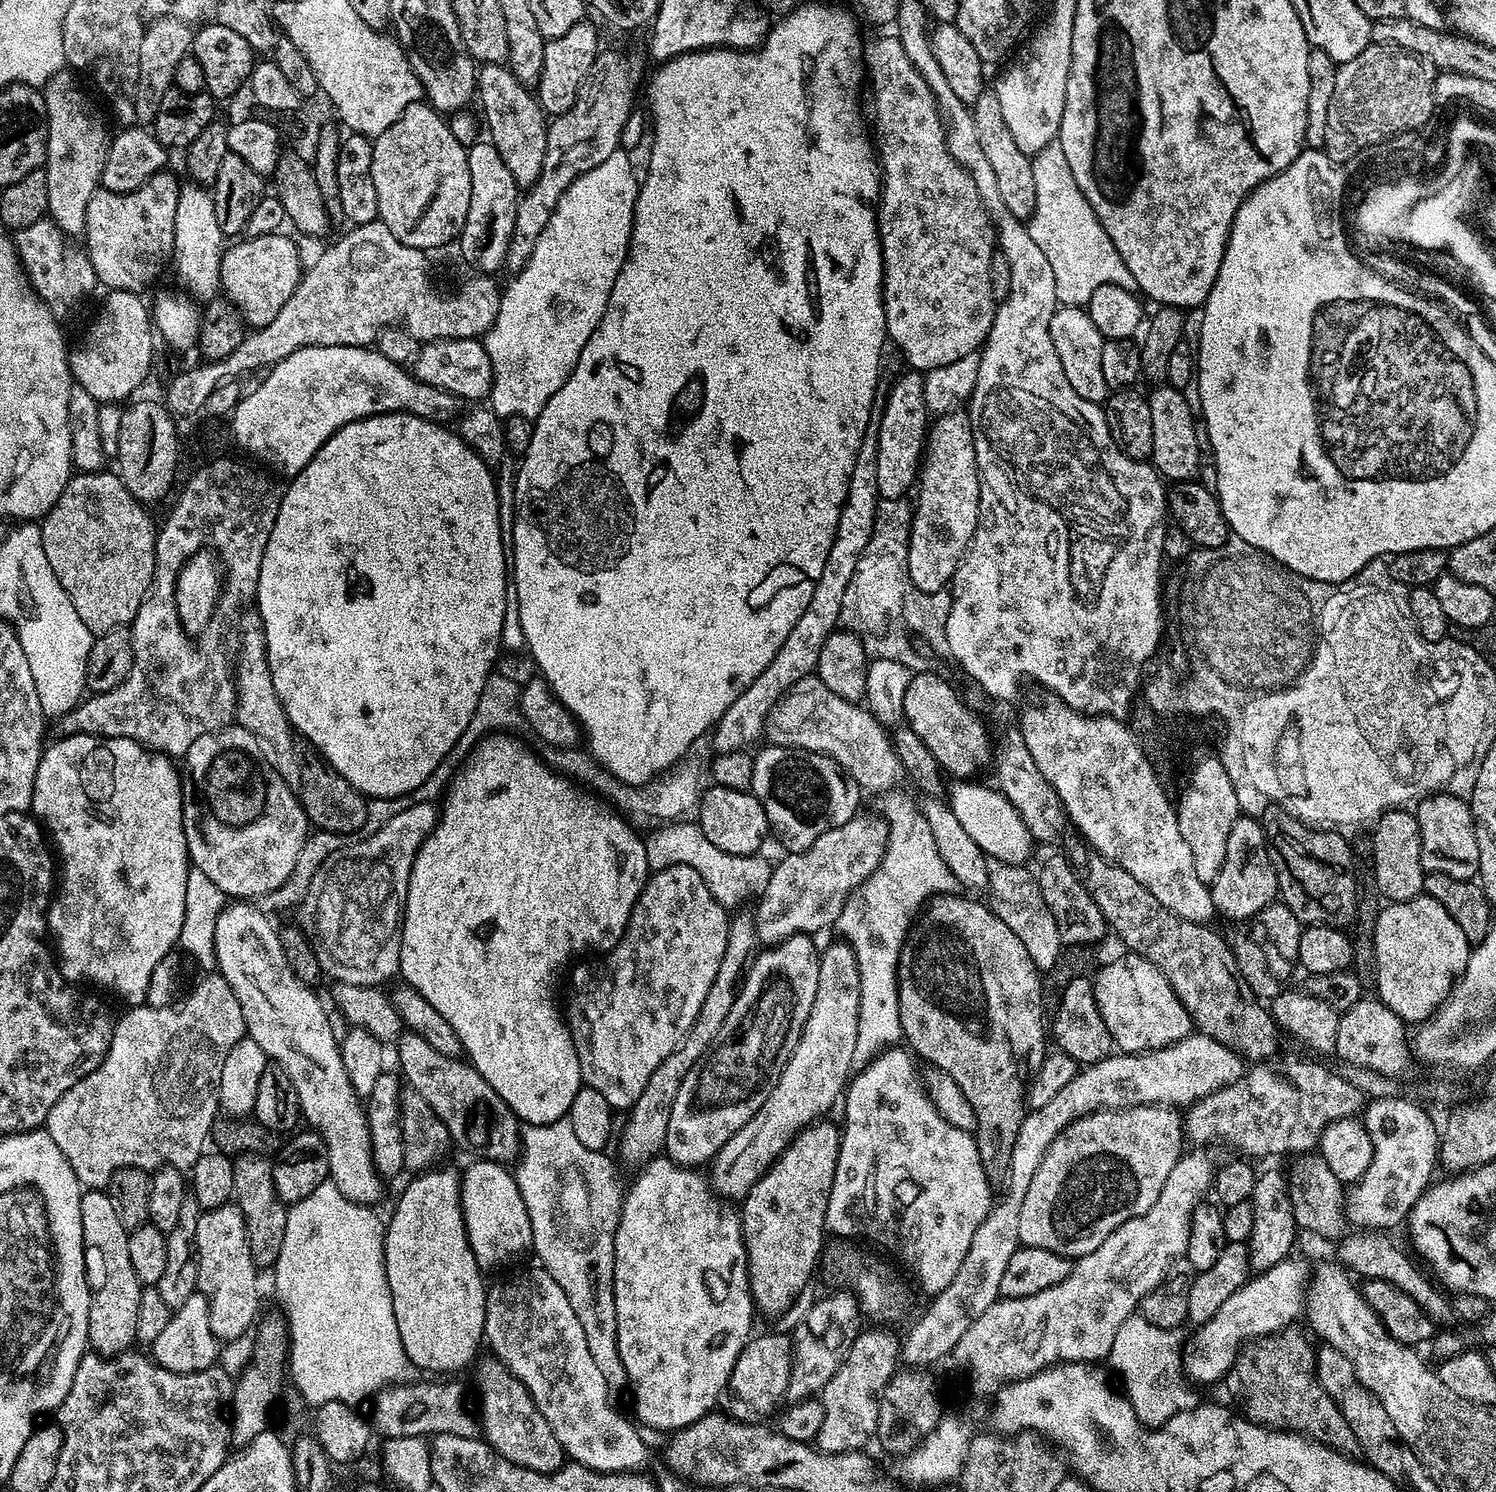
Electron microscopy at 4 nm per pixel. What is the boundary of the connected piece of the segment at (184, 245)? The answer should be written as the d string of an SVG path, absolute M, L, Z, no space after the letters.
M199 182L181 183L178 210L174 214L174 246L171 263L174 268L176 264L177 278L182 283L188 284L187 291L197 301L207 302L221 291L220 267L225 251L226 237L222 226L218 226L218 214L214 208L211 191Z

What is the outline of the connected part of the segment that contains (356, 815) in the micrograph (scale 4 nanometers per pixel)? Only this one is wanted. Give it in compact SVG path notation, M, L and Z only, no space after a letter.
M304 746L300 753L300 786L298 795L304 813L308 815L309 825L321 828L324 832L337 832L340 836L348 836L356 832L368 820L369 801L334 766L328 763L319 751Z

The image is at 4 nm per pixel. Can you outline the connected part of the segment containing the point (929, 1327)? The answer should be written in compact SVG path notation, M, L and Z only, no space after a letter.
M1190 1034L1177 1044L1160 1048L1157 1052L1113 1054L1102 1062L1087 1065L1077 1071L1074 1079L1066 1082L1066 1086L1062 1086L1062 1090L1058 1090L1054 1098L1046 1102L1046 1106L1031 1109L1025 1115L1014 1142L1008 1178L1003 1185L1004 1193L1001 1196L999 1193L982 1226L978 1226L974 1232L974 1242L970 1242L970 1250L966 1250L966 1258L962 1266L958 1266L954 1282L950 1282L946 1290L931 1297L932 1305L917 1318L908 1338L906 1336L903 1339L903 1363L927 1369L932 1366L928 1364L938 1363L943 1356L951 1357L962 1334L966 1334L973 1322L982 1318L982 1314L986 1314L986 1310L990 1310L990 1306L1001 1299L1002 1274L1010 1263L1010 1257L1021 1247L1018 1213L1022 1211L1022 1198L1026 1198L1026 1190L1030 1190L1030 1182L1046 1150L1067 1124L1080 1116L1114 1108L1137 1108L1147 1104L1191 1106L1220 1088L1230 1086L1241 1079L1245 1072L1245 1061L1237 1052L1209 1036Z

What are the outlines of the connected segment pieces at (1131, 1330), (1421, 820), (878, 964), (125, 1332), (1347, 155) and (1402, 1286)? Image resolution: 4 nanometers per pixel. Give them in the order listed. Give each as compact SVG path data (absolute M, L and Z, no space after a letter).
M1133 1314L1118 1328L1114 1346L1106 1358L1107 1363L1121 1375L1122 1392L1128 1397L1130 1406L1139 1409L1140 1404L1144 1404L1143 1419L1153 1420L1148 1422L1156 1426L1165 1424L1179 1412L1194 1408L1198 1403L1198 1397L1188 1392L1187 1386L1180 1381L1180 1368L1184 1363L1184 1337L1181 1334L1179 1329L1156 1327L1143 1316Z
M1429 794L1415 805L1414 815L1422 838L1420 861L1425 873L1450 874L1450 878L1475 881L1480 863L1472 809L1467 799L1459 800L1456 796L1446 795Z
M893 790L883 797L878 809L879 815L888 824L888 845L884 851L882 862L849 894L847 902L842 906L842 914L838 914L834 928L840 931L843 939L852 947L858 958L858 974L860 975L860 1014L858 1016L858 1042L854 1046L853 1069L866 1067L885 1048L891 1048L901 1039L900 1031L900 955L904 942L908 939L921 915L922 909L933 896L952 894L958 885L954 874L942 862L942 854L938 854L938 846L934 846L934 834L930 834L930 826L926 822L923 811L904 793L904 790Z
M88 1190L81 1195L82 1242L84 1243L84 1273L92 1293L88 1315L88 1343L91 1351L101 1356L117 1356L137 1343L138 1302L142 1285L130 1266L128 1231L118 1222L114 1202L107 1191Z
M1369 43L1368 47L1362 50L1362 54L1358 54L1358 58L1350 58L1350 62L1337 67L1334 98L1330 98L1328 115L1328 157L1333 164L1344 164L1361 150L1371 149L1376 144L1405 132L1423 129L1424 123L1431 118L1436 107L1438 101L1434 72L1427 62L1401 48Z
M1356 1230L1353 1233L1353 1236L1351 1234L1345 1235L1338 1244L1340 1247L1339 1263L1349 1273L1355 1274L1357 1277L1360 1275L1360 1278L1364 1280L1390 1282L1397 1293L1410 1294L1410 1298L1414 1298L1414 1302L1418 1302L1418 1306L1422 1306L1422 1310L1428 1313L1435 1323L1437 1320L1440 1326L1447 1325L1444 1323L1450 1318L1453 1319L1452 1306L1449 1299L1444 1298L1443 1294L1445 1295L1445 1293L1439 1287L1436 1289L1432 1286L1433 1281L1431 1279L1428 1281L1420 1273L1419 1268L1388 1237L1391 1235L1381 1234L1376 1230Z

